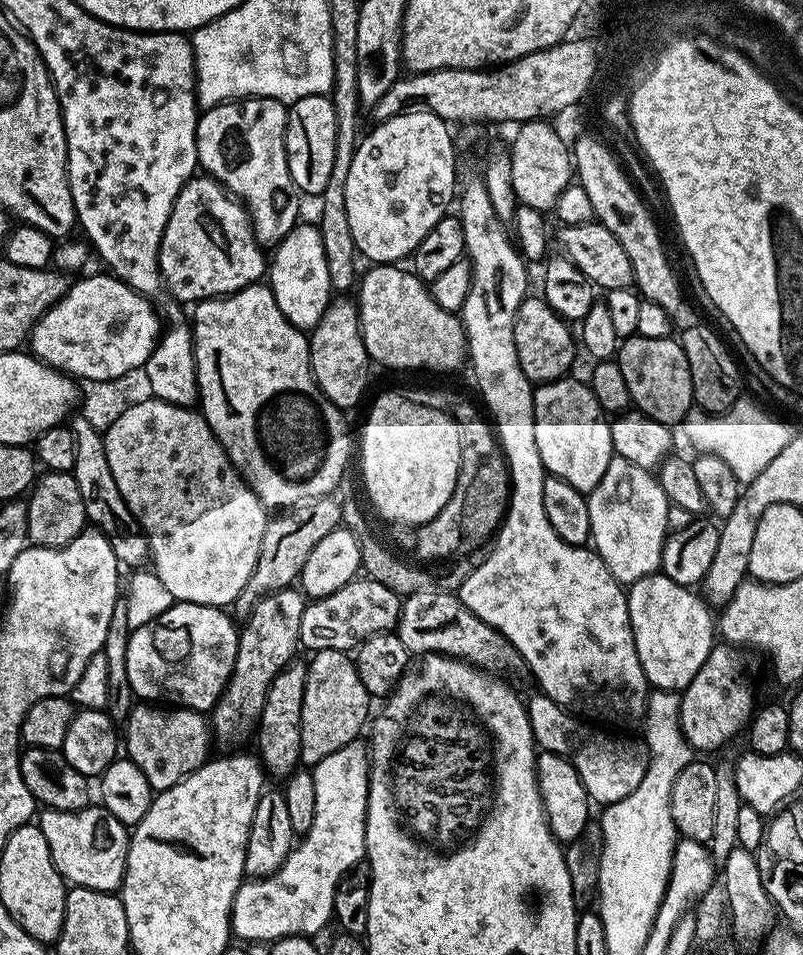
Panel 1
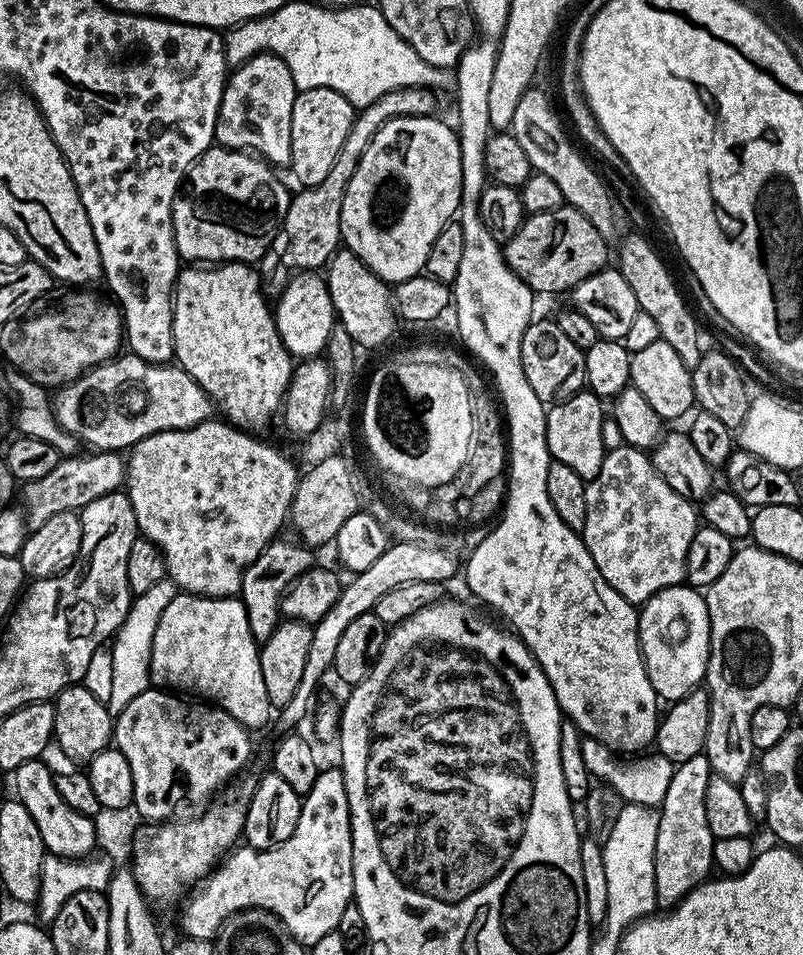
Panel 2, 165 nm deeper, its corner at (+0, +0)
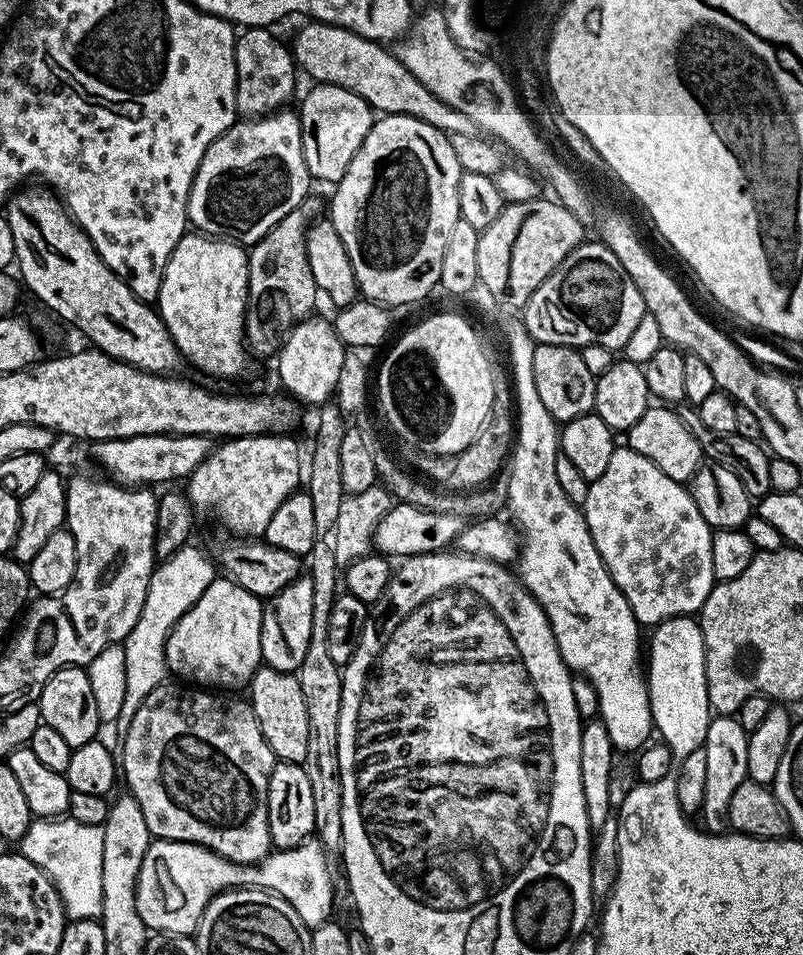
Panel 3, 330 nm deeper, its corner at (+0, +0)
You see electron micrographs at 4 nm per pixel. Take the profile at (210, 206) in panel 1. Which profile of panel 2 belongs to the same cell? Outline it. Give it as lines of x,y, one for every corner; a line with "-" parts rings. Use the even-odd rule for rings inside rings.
213,146
204,151
188,170
172,207
174,242
181,261
215,266
225,262
255,265
280,235
284,215
293,193
280,181
281,173
259,155
235,148

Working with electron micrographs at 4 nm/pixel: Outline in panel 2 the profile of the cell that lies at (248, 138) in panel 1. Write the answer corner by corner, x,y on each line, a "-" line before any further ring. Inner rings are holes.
269,52
250,58
245,64
237,64
227,77
222,102
216,119
215,143
221,148
235,148
253,154
259,154
269,164
284,170
292,163
290,146
290,122
294,118
294,102
297,94
296,83
290,74
290,66

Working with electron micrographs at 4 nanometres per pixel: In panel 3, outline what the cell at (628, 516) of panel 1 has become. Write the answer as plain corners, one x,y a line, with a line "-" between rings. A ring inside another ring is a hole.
613,447
610,462
602,478
588,485
586,502
582,506
584,521
590,530
590,538
618,590
626,598
636,623
641,626
657,626
675,616
699,613
706,602
714,578
714,565
710,559
710,542
714,529
698,514
698,506
692,493
681,481
670,478
633,448

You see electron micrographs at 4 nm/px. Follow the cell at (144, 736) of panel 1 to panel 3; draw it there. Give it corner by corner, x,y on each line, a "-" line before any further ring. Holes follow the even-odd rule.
165,682
159,684
154,691
138,706
138,714
134,714
134,722
130,722
130,734
126,734
122,749
122,760
128,763
127,791
142,806
142,818
146,818
146,826
158,840
181,840
187,844
197,844
218,853
222,858
232,860
235,864
258,864
269,852
273,851
270,838
270,822
268,821
268,783
272,768
278,763
276,755
270,750
266,738
260,729
258,718
254,714
251,703
247,699
239,700
236,694
217,694
200,686
181,686
179,683

